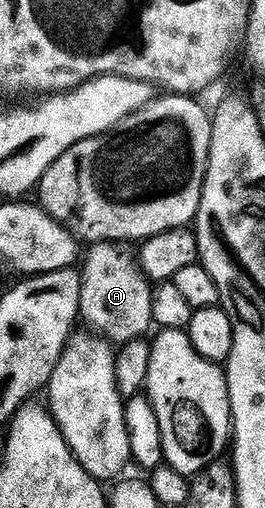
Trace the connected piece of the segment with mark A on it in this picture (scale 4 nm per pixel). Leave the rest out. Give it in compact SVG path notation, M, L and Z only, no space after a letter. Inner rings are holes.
M117 242L115 243L95 243L93 246L89 248L90 252L85 252L84 262L80 267L80 274L82 276L82 292L80 293L80 315L83 320L87 319L89 326L93 328L97 334L101 335L102 338L110 340L111 344L121 345L124 343L130 343L133 339L139 339L142 336L145 336L147 333L146 330L149 327L152 327L154 323L154 292L155 288L152 286L151 280L146 278L146 272L142 270L142 264L140 262L139 256L137 254L134 255L130 251L125 251L125 246L119 245Z

